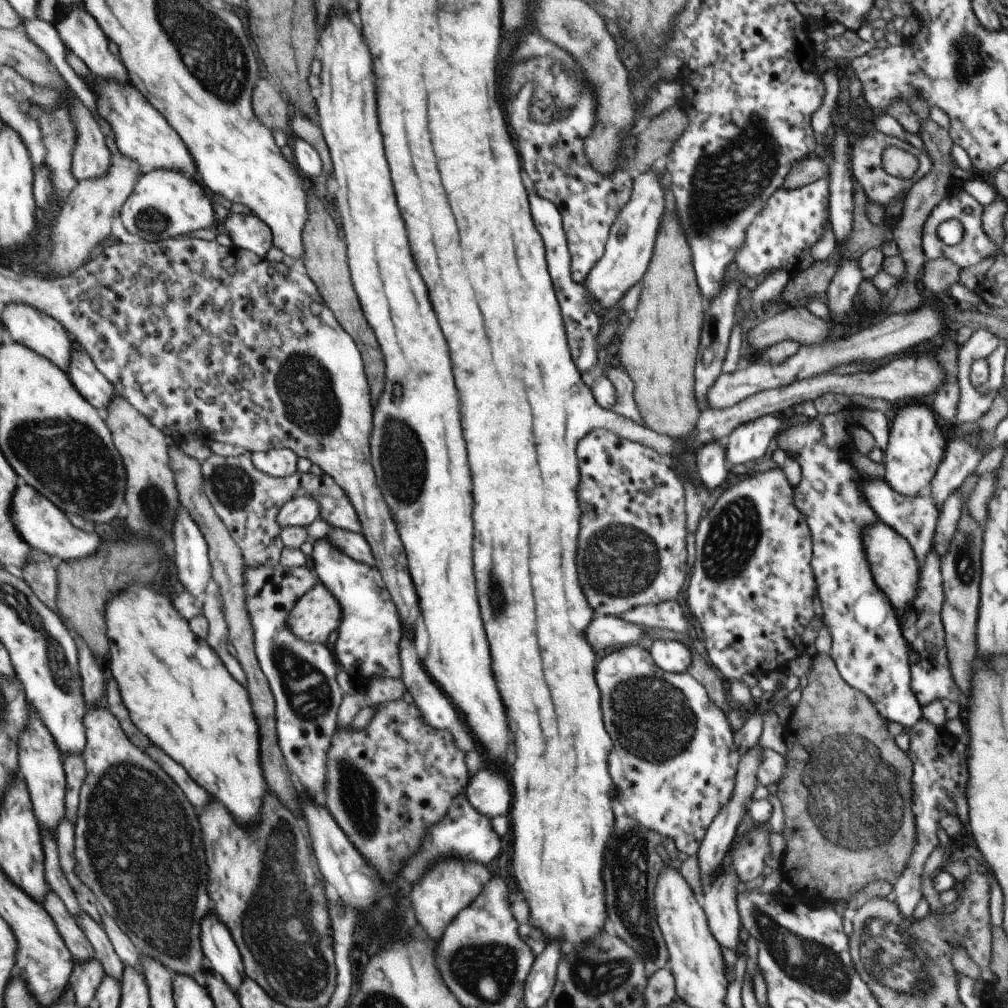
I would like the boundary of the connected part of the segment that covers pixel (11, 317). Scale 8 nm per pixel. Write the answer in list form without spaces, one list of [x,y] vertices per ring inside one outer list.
[[[11,303],[5,306],[1,314],[2,322],[10,333],[10,338],[15,343],[23,343],[35,349],[43,356],[49,357],[67,373],[72,359],[72,352],[76,347],[68,330],[51,315],[43,314],[38,308],[27,303]]]

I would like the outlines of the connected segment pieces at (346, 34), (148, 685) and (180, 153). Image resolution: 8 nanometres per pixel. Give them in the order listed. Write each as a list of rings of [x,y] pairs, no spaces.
[[[335,9],[330,16],[331,18],[321,30],[321,37],[319,39],[319,44],[322,47],[320,58],[322,67],[319,75],[321,80],[321,96],[316,102],[318,104],[317,123],[324,132],[331,156],[335,160],[335,178],[339,178],[339,184],[341,184],[341,192],[339,192],[337,204],[339,204],[339,214],[341,214],[341,222],[343,222],[343,232],[345,232],[345,238],[349,240],[349,258],[351,258],[351,268],[353,268],[353,282],[357,284],[356,291],[361,296],[361,304],[365,308],[365,316],[369,316],[369,322],[373,324],[373,330],[377,328],[377,338],[381,340],[387,368],[387,386],[385,386],[385,392],[380,396],[376,408],[374,408],[374,429],[371,440],[373,464],[381,490],[383,490],[385,498],[389,500],[389,506],[393,508],[393,518],[397,520],[397,526],[401,528],[401,540],[403,540],[403,544],[405,544],[405,548],[409,552],[409,564],[411,564],[413,580],[417,584],[417,592],[421,596],[421,606],[423,606],[425,620],[427,620],[427,626],[429,626],[431,646],[429,646],[429,658],[427,658],[427,662],[424,662],[424,665],[438,684],[445,688],[445,692],[450,698],[453,698],[453,702],[459,706],[459,710],[465,712],[465,718],[467,718],[469,726],[473,728],[473,732],[477,734],[477,738],[485,744],[487,752],[493,758],[507,760],[507,748],[509,748],[509,734],[511,734],[511,730],[509,730],[509,722],[507,722],[507,714],[505,714],[505,704],[501,700],[501,694],[499,694],[499,688],[495,684],[493,670],[491,670],[491,650],[489,650],[489,640],[487,640],[487,634],[485,634],[485,624],[483,624],[483,618],[481,618],[479,594],[477,594],[475,572],[473,572],[473,534],[475,534],[475,526],[473,526],[473,506],[475,506],[475,500],[473,500],[473,478],[471,478],[471,468],[469,468],[467,442],[465,442],[463,426],[461,426],[461,398],[459,398],[459,390],[455,386],[453,360],[451,360],[447,338],[445,338],[445,334],[443,334],[443,330],[439,326],[435,308],[431,304],[429,288],[427,288],[427,284],[423,282],[423,276],[417,270],[417,264],[415,264],[415,258],[413,258],[413,252],[411,252],[411,244],[409,244],[409,238],[407,238],[407,226],[405,226],[401,210],[397,206],[397,196],[395,196],[395,190],[393,190],[391,170],[389,170],[389,162],[387,162],[387,156],[385,156],[383,132],[381,132],[379,114],[377,114],[377,86],[375,86],[371,48],[367,46],[361,28],[355,26],[355,22],[351,20],[351,16],[347,14],[345,9]]]
[[[133,584],[109,599],[107,606],[108,637],[113,640],[111,668],[117,678],[123,700],[133,722],[157,746],[169,752],[179,764],[183,764],[199,784],[219,798],[241,824],[259,820],[265,798],[265,776],[261,768],[261,734],[259,724],[251,706],[249,692],[239,684],[225,668],[220,654],[193,632],[190,621],[177,609],[174,601],[151,586]]]
[[[97,77],[97,84],[92,88],[97,97],[98,113],[109,123],[114,133],[115,142],[118,150],[127,156],[133,157],[145,164],[145,172],[157,169],[175,169],[184,172],[187,176],[199,175],[196,160],[189,150],[188,144],[185,144],[180,133],[168,121],[167,117],[154,105],[135,85],[127,81],[106,81]]]

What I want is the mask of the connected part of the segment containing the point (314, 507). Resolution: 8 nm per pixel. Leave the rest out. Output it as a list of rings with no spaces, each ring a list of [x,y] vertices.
[[[304,496],[288,502],[280,512],[278,519],[283,528],[286,526],[308,527],[319,519],[321,514],[321,503],[315,497]]]

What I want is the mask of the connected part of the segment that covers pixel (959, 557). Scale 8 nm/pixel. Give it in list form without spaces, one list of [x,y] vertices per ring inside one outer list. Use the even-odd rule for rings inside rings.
[[[973,470],[958,486],[961,514],[946,553],[940,558],[940,577],[944,594],[940,619],[944,628],[948,667],[953,680],[963,694],[967,694],[967,688],[969,688],[969,668],[975,656],[975,618],[979,608],[979,568],[981,568],[979,556],[982,547],[982,526],[979,526],[979,523],[969,514],[966,502],[980,478],[981,476]]]

